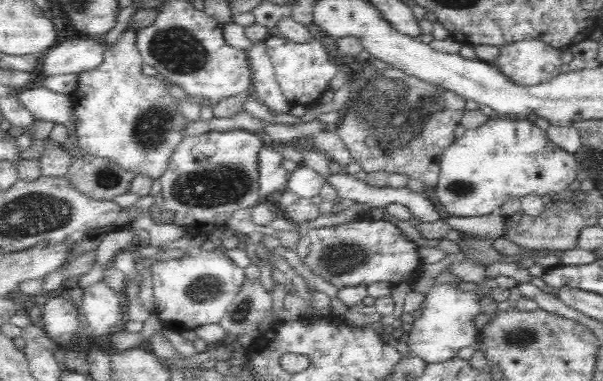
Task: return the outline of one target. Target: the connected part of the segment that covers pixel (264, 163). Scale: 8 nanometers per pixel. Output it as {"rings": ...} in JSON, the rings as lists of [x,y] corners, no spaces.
{"rings":[[[266,145],[259,153],[259,195],[261,198],[283,192],[287,188],[289,171],[283,165],[287,162],[280,152]]]}

